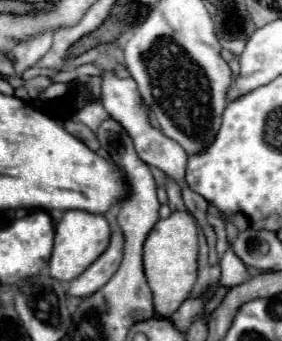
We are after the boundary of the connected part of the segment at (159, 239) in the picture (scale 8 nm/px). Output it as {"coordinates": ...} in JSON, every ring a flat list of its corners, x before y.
{"coordinates":[[176,211,154,225,144,243,144,269,154,293,156,313,170,317,190,297,198,275,198,227,190,213]]}

